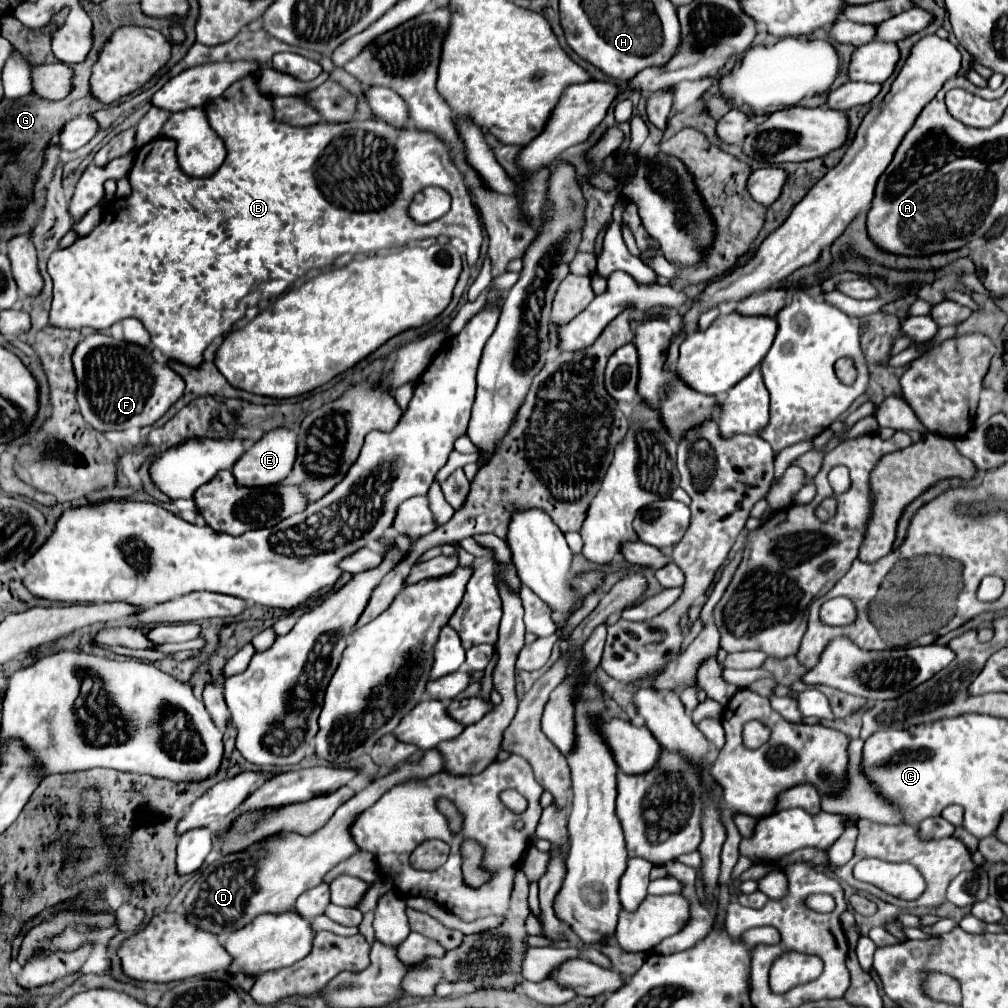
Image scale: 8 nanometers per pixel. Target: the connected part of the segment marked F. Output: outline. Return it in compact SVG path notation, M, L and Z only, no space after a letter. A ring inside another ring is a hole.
M93 332L85 340L81 340L73 352L73 368L77 374L77 402L81 406L83 418L99 432L109 432L109 430L123 432L131 426L143 428L157 422L181 398L185 390L185 382L167 364L159 364L153 360L155 358L151 348L127 340L117 340L103 332Z

